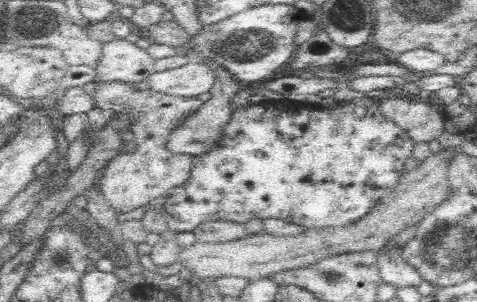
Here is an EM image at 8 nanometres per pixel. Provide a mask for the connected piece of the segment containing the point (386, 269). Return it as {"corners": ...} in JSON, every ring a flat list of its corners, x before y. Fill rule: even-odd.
{"corners":[[404,241,399,244,386,244,376,253,377,267,381,282,399,286,418,286,423,280,422,275,402,257]]}

